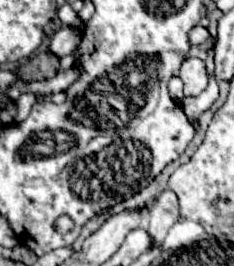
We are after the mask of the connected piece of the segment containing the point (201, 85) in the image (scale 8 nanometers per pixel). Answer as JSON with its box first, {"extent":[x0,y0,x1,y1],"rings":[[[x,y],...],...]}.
{"extent":[180,59,208,95],"rings":[[[186,59],[180,67],[180,79],[184,81],[184,95],[198,95],[208,85],[206,65],[200,59]]]}

